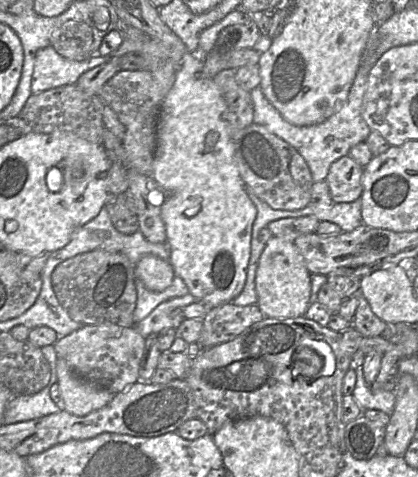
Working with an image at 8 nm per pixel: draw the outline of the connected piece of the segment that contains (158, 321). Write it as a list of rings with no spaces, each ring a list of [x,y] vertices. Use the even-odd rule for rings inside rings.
[[[191,293],[169,299],[159,304],[146,318],[133,324],[133,328],[146,339],[151,334],[159,334],[166,328],[178,328],[184,321],[183,308],[198,302]]]

